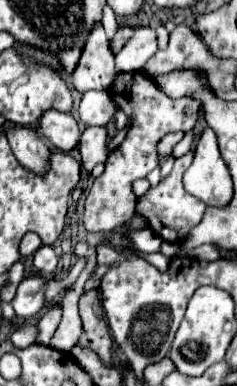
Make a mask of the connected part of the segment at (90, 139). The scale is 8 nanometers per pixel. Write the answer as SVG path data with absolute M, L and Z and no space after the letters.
M90 126L84 128L82 138L80 138L80 154L82 154L82 164L90 172L96 164L104 164L108 158L106 150L106 128L104 126Z

